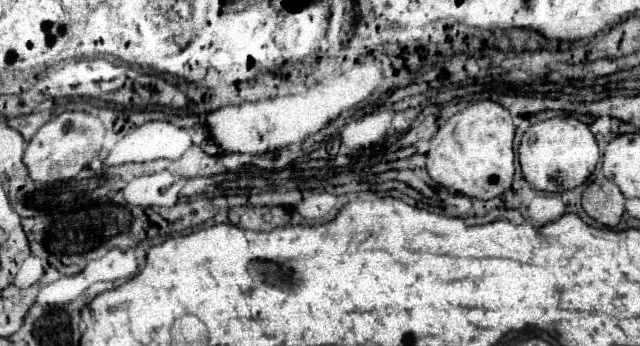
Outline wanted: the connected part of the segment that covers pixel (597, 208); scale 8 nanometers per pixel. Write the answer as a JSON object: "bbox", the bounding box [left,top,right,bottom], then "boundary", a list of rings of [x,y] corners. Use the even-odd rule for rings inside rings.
{"bbox":[581,178,623,226],"boundary":[[[597,178],[583,190],[581,208],[603,226],[615,226],[623,214],[623,194],[609,178]]]}

